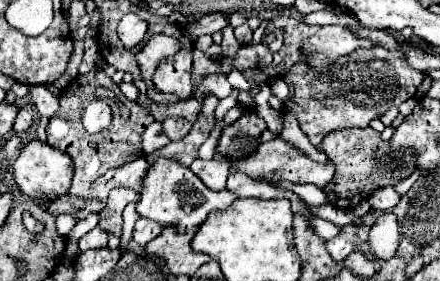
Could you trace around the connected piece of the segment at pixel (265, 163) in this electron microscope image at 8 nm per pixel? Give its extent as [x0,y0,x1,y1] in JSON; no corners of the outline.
[229,136,335,188]

